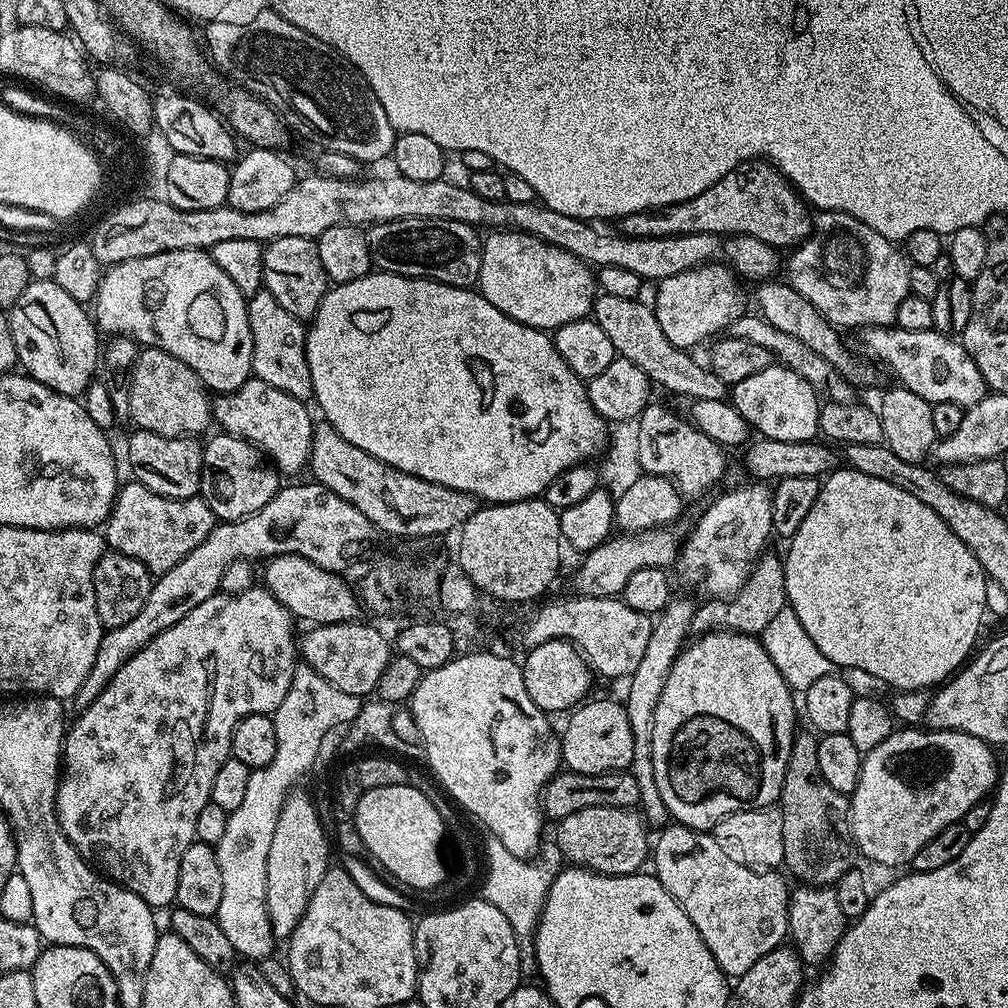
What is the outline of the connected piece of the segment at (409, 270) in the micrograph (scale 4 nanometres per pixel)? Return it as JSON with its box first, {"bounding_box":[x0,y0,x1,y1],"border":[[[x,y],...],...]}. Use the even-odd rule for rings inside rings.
{"bounding_box":[366,218,482,288],"border":[[[402,218],[373,224],[366,235],[373,269],[399,276],[418,276],[421,280],[437,280],[459,288],[479,285],[482,236],[471,224],[430,218]]]}

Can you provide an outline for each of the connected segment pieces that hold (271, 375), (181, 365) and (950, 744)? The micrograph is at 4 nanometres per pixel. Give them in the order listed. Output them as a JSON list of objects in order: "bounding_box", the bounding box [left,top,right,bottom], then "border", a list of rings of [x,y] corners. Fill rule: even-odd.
[{"bounding_box":[247,290,313,402],"border":[[[263,290],[247,297],[248,318],[250,320],[250,338],[252,339],[252,376],[262,382],[270,382],[270,386],[278,386],[286,394],[308,402],[313,399],[310,382],[310,366],[306,362],[306,328],[290,310],[285,310],[274,299],[274,294]]]},{"bounding_box":[126,347,213,438],"border":[[[141,347],[137,351],[136,361],[130,370],[126,383],[128,386],[126,412],[127,415],[132,415],[132,420],[136,423],[135,427],[141,432],[153,432],[159,436],[191,436],[196,438],[201,435],[199,432],[207,430],[208,424],[213,423],[212,403],[208,389],[204,387],[198,374],[194,374],[194,370],[190,370],[190,366],[186,366],[186,362],[174,358],[174,354],[166,354],[166,350]]]},{"bounding_box":[850,726,998,868],"border":[[[904,726],[899,730],[894,730],[879,746],[874,746],[874,750],[863,753],[860,762],[860,773],[858,774],[858,786],[850,794],[850,823],[852,826],[852,839],[855,847],[868,860],[873,860],[876,864],[885,864],[888,868],[896,868],[899,864],[904,866],[911,865],[914,854],[938,834],[938,830],[946,830],[946,826],[959,824],[963,821],[966,810],[974,806],[980,800],[985,799],[995,789],[998,783],[998,767],[996,768],[996,756],[993,745],[988,744],[985,740],[979,740],[969,734],[969,732],[938,732],[935,730],[923,730],[916,726]]]}]

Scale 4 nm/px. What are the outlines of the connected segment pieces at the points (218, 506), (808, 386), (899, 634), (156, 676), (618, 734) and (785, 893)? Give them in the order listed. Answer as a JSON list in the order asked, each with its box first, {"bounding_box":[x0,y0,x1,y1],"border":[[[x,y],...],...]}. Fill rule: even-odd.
[{"bounding_box":[199,434,282,521],"border":[[[216,434],[209,444],[203,445],[204,465],[200,471],[199,495],[210,506],[217,521],[241,520],[254,510],[262,510],[282,486],[281,477],[259,448],[237,436]]]},{"bounding_box":[730,366,820,442],"border":[[[773,366],[742,378],[742,382],[731,385],[730,401],[738,414],[761,437],[769,436],[782,442],[815,440],[820,432],[820,405],[817,389],[806,378],[783,366]]]},{"bounding_box":[782,466,989,690],"border":[[[847,466],[837,467],[836,471],[821,483],[818,498],[814,506],[810,506],[810,514],[806,514],[802,526],[798,526],[787,544],[788,553],[783,553],[782,556],[786,574],[787,607],[792,608],[794,614],[798,614],[798,622],[802,622],[806,634],[814,638],[814,646],[818,646],[818,650],[822,650],[822,654],[826,654],[826,658],[830,658],[830,662],[837,669],[857,668],[858,671],[889,684],[892,690],[928,690],[943,684],[973,655],[977,647],[976,639],[980,636],[980,619],[986,616],[986,586],[989,579],[985,576],[978,558],[974,558],[974,554],[966,546],[966,542],[962,542],[962,538],[958,538],[958,534],[954,534],[954,530],[950,530],[950,526],[946,526],[946,522],[942,522],[942,518],[938,518],[938,514],[934,514],[934,510],[930,510],[926,502],[918,502],[914,494],[906,494],[906,490],[898,490],[898,486],[882,482],[882,478],[870,478],[870,474],[862,474]]]},{"bounding_box":[56,586,298,910],"border":[[[253,586],[244,593],[236,595],[217,594],[206,598],[182,622],[174,622],[170,630],[162,630],[143,648],[134,653],[123,666],[116,671],[114,678],[104,687],[102,692],[90,702],[88,708],[79,709],[76,721],[71,721],[62,745],[62,771],[56,785],[56,817],[66,834],[66,838],[78,850],[78,854],[88,861],[97,872],[117,884],[123,884],[138,898],[146,901],[153,910],[167,909],[176,899],[178,890],[178,866],[182,863],[182,854],[196,840],[198,826],[198,810],[209,804],[212,798],[214,778],[218,774],[218,766],[226,762],[232,755],[232,735],[234,726],[242,722],[250,714],[269,715],[286,698],[286,690],[290,690],[290,682],[298,667],[298,631],[291,612],[282,606],[263,586]]]},{"bounding_box":[560,699,634,774],"border":[[[619,699],[591,700],[581,703],[567,717],[568,725],[560,736],[560,759],[563,767],[578,774],[602,774],[631,769],[634,734],[630,734],[630,718],[626,718],[623,703]]]},{"bounding_box":[651,823,790,978],"border":[[[669,823],[663,829],[664,832],[660,837],[655,837],[654,851],[651,853],[651,863],[656,863],[654,875],[657,880],[662,882],[662,886],[671,894],[678,902],[678,906],[682,906],[682,910],[686,910],[686,914],[690,918],[690,922],[694,922],[694,930],[698,930],[698,934],[702,934],[702,942],[706,942],[706,946],[710,950],[710,954],[714,954],[714,962],[718,962],[718,966],[729,978],[738,978],[742,974],[746,974],[746,970],[750,970],[750,966],[754,966],[754,962],[758,962],[758,958],[762,958],[766,954],[770,954],[778,947],[785,943],[788,936],[788,897],[790,895],[790,884],[787,884],[776,870],[761,870],[759,868],[750,868],[742,862],[734,862],[731,858],[726,858],[726,854],[722,854],[722,846],[718,846],[715,835],[709,834],[707,831],[698,828],[688,828],[685,824]]]}]

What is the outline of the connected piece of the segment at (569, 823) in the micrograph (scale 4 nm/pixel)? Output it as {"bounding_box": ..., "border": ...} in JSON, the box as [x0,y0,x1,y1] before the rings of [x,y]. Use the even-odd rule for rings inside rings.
{"bounding_box":[554,806,650,876],"border":[[[590,806],[586,810],[574,810],[574,814],[566,814],[555,828],[554,837],[569,865],[589,868],[591,872],[601,872],[604,876],[639,873],[644,860],[646,864],[650,856],[649,825],[639,811],[630,808]]]}

